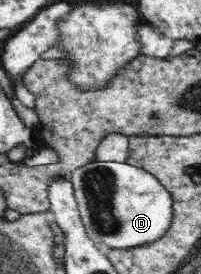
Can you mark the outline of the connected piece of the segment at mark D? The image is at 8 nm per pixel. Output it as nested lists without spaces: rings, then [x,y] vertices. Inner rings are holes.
[[[94,161],[78,168],[71,178],[79,213],[90,241],[107,250],[136,250],[151,246],[168,233],[172,224],[172,195],[150,172],[126,163]]]

